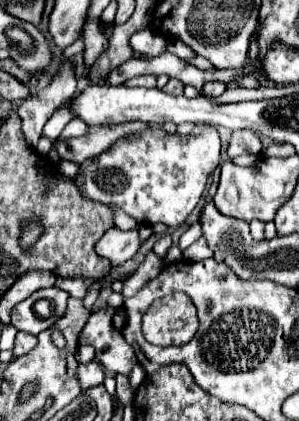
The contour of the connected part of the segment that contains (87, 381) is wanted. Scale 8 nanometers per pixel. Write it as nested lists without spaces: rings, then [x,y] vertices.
[[[92,360],[92,362],[88,362],[88,364],[78,364],[78,368],[76,368],[76,378],[78,378],[80,386],[82,386],[84,390],[88,390],[88,388],[98,386],[98,384],[104,382],[104,370],[102,370],[102,366],[100,366],[96,360]]]

